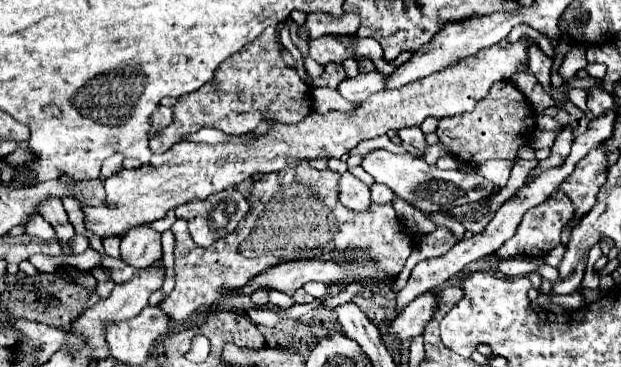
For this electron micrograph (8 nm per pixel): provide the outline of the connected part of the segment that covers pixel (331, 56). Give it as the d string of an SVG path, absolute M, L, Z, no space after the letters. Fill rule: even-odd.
M323 36L323 38L311 40L309 42L309 54L321 66L325 66L329 62L341 64L345 58L351 58L351 52L345 50L345 46L335 36Z

